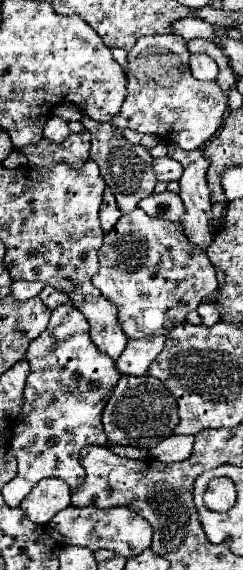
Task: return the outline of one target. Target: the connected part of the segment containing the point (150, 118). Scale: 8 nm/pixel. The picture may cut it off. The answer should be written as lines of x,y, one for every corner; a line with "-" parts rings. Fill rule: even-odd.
177,34
143,36
137,40
135,48
127,55
127,98
121,112
109,120
117,134
123,134
125,130
153,134
165,144
195,150
217,132
227,110
227,96
215,80
208,82
193,78
189,72
189,56
187,40
-
191,84
199,84
197,100
193,102
189,98
191,92
183,92
183,88
191,88

